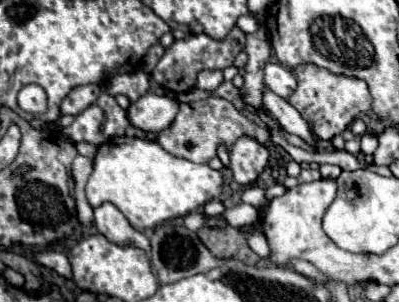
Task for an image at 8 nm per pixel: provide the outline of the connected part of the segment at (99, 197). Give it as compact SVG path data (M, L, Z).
M115 137L99 145L99 151L95 155L93 173L89 175L89 181L85 185L85 195L89 205L95 209L103 203L113 203L135 229L151 229L163 221L183 217L191 211L197 211L207 201L219 197L223 191L223 177L219 171L213 171L209 165L197 165L189 163L187 159L175 157L167 153L159 143L137 139L137 137Z

